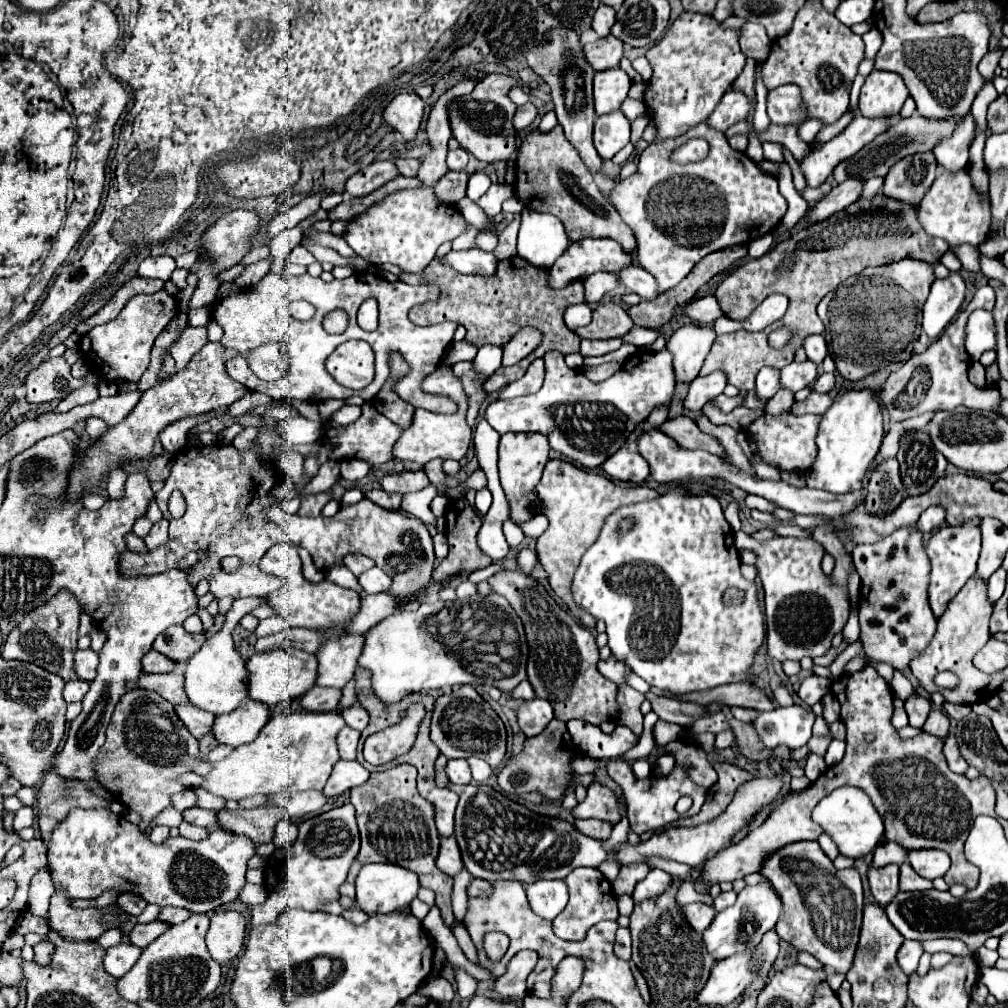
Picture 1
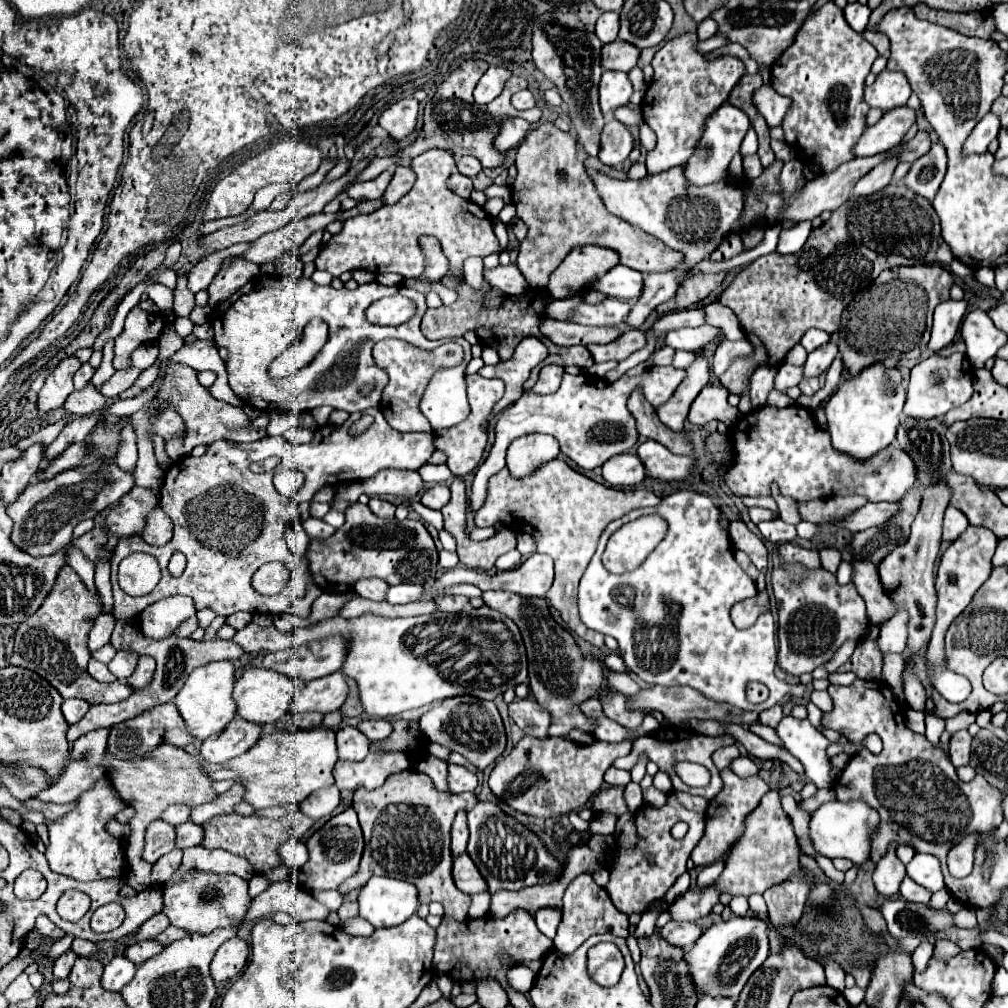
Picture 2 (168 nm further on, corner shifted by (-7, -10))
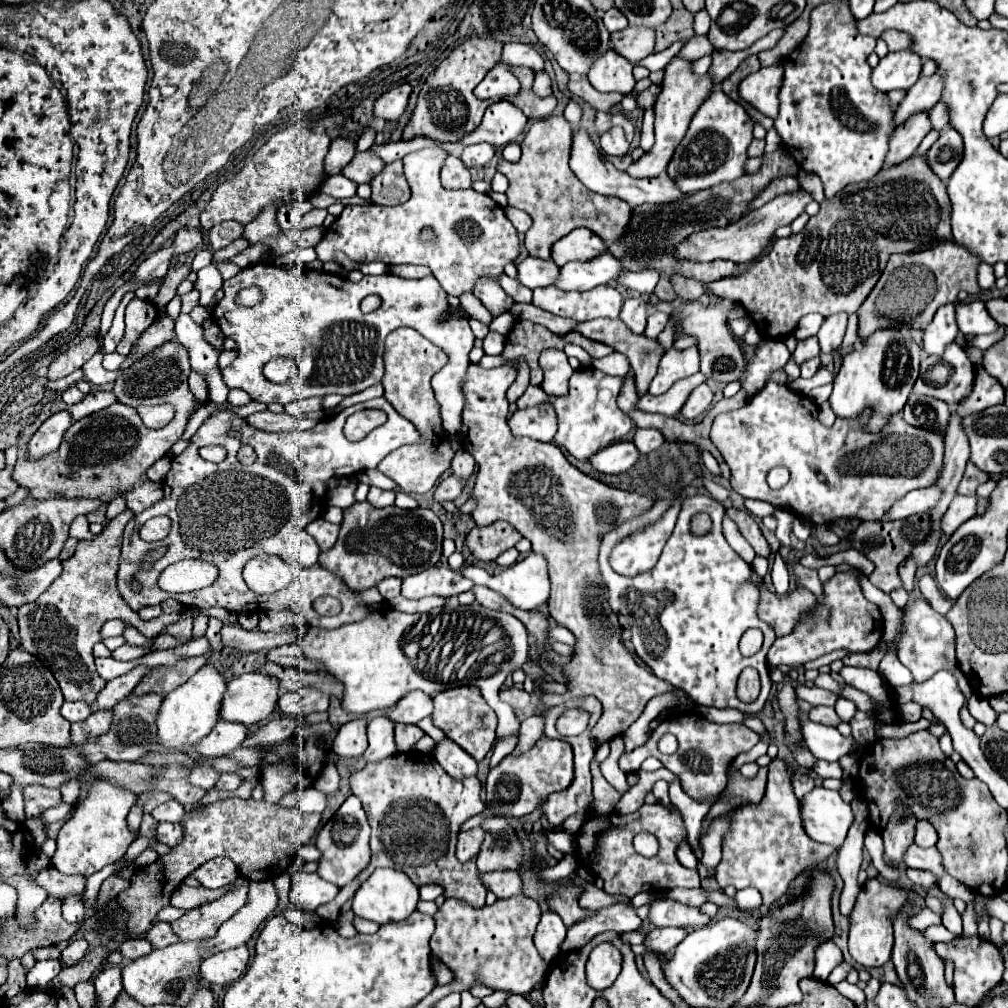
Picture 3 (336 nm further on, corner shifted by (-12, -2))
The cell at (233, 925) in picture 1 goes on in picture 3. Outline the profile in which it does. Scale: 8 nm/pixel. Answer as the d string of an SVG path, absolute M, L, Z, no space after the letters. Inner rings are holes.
M236 947L228 949L216 955L210 955L200 965L200 977L208 985L232 985L236 979L240 979L248 965L248 947Z

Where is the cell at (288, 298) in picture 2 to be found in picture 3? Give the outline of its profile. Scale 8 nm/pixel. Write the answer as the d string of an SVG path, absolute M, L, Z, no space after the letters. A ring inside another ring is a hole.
M256 263L242 269L236 277L224 281L224 299L214 307L212 317L220 325L222 333L236 341L238 357L222 369L224 383L232 389L246 391L258 403L282 403L288 405L296 399L324 397L330 393L352 395L360 393L384 377L384 341L386 335L398 327L412 327L436 347L442 347L448 355L448 363L432 377L432 389L442 407L442 425L450 435L456 435L462 427L464 395L460 383L470 365L468 353L474 347L474 335L466 319L458 315L444 317L448 311L448 295L428 275L422 279L404 279L394 273L364 275L362 281L352 283L346 277L294 265L288 269L268 263ZM256 285L262 289L264 299L256 307L236 305L236 293L244 287ZM366 295L380 295L382 305L364 315L360 301ZM276 357L296 359L300 373L286 383L270 383L262 375L262 367Z

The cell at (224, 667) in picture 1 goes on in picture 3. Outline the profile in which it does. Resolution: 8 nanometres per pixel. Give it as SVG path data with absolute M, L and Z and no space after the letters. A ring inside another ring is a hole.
M204 665L184 685L164 695L156 717L158 743L164 745L168 751L178 751L182 747L196 745L200 739L204 739L218 723L218 711L220 711L220 701L224 691L226 691L226 681L224 675L218 671L218 667Z

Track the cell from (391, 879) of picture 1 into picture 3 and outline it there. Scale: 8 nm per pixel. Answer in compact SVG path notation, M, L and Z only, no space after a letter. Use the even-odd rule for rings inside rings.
M376 869L366 883L356 891L352 899L352 911L356 917L374 921L378 925L384 925L388 921L402 921L412 915L418 903L418 887L410 881L410 877L396 869Z

